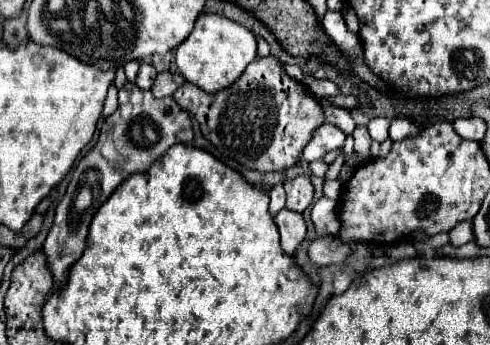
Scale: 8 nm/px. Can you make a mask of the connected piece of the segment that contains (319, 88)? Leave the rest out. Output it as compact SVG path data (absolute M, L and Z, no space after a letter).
M305 78L303 80L307 84L307 88L315 94L315 98L323 98L323 96L335 96L339 94L339 88L329 82L329 80L317 80L317 78Z

